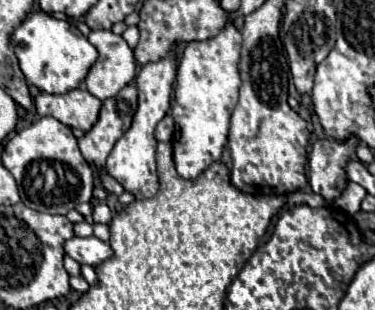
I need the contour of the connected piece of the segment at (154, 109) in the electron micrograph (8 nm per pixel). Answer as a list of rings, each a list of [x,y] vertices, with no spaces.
[[[176,48],[168,58],[162,58],[156,64],[146,64],[140,68],[136,76],[138,86],[138,110],[134,114],[132,126],[128,132],[116,142],[112,154],[106,162],[106,172],[118,180],[126,192],[132,192],[136,198],[152,198],[158,192],[158,174],[156,174],[156,144],[154,138],[156,124],[166,116],[170,108],[170,96],[172,96],[172,84],[176,78]]]

